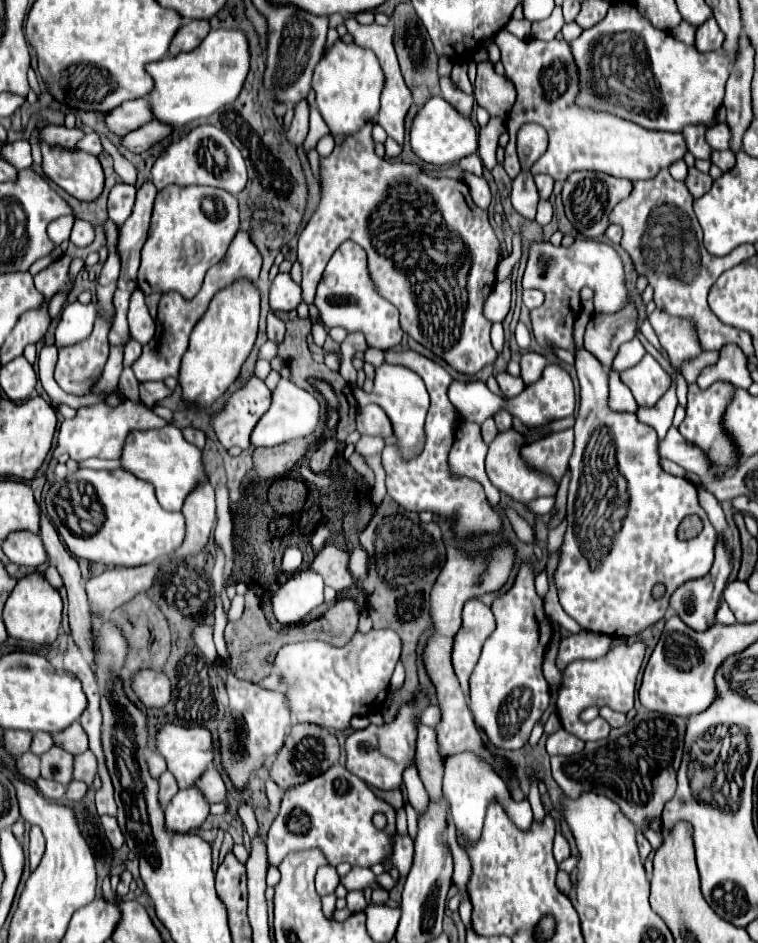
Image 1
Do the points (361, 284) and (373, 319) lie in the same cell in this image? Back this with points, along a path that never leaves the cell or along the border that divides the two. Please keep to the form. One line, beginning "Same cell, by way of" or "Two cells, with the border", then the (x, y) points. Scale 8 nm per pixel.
Same cell, by way of (366, 302)

